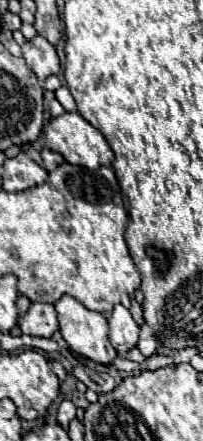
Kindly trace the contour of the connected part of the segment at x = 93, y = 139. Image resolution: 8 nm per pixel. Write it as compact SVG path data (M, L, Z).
M77 112L53 118L45 128L45 138L47 146L59 152L69 164L97 170L113 162L113 150L103 134Z

